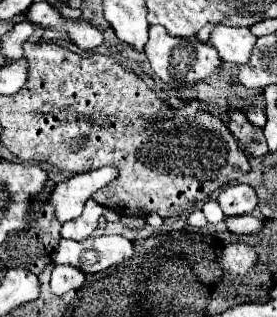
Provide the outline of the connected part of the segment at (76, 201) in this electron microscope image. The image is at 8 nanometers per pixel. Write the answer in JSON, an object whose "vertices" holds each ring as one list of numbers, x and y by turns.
{"vertices":[[101,167,101,169,89,171,89,173,73,175,71,179,67,179,63,183,57,183,53,193,45,201,41,201,41,207,51,205,55,209,57,221,61,221,61,223,71,221,71,219,81,215,85,201,97,189,105,187,115,177,117,177,115,167]]}

